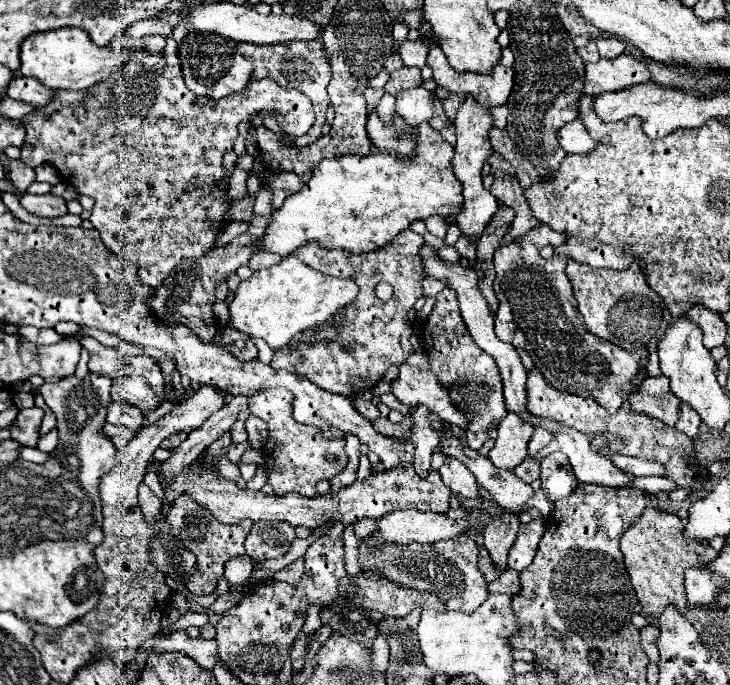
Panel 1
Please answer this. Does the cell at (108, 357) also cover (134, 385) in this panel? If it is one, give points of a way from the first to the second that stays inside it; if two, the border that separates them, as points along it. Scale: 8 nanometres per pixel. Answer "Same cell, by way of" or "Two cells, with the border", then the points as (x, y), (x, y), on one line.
Two cells, with the border (124, 377), (133, 375), (142, 375), (143, 377)

